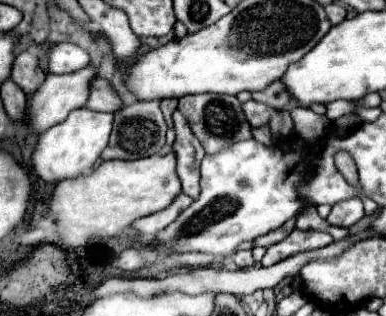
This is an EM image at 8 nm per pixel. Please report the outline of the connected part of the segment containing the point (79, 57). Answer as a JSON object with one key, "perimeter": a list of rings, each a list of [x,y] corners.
{"perimeter":[[[62,42],[50,50],[50,72],[52,74],[76,72],[88,64],[90,64],[90,56],[78,44]]]}

